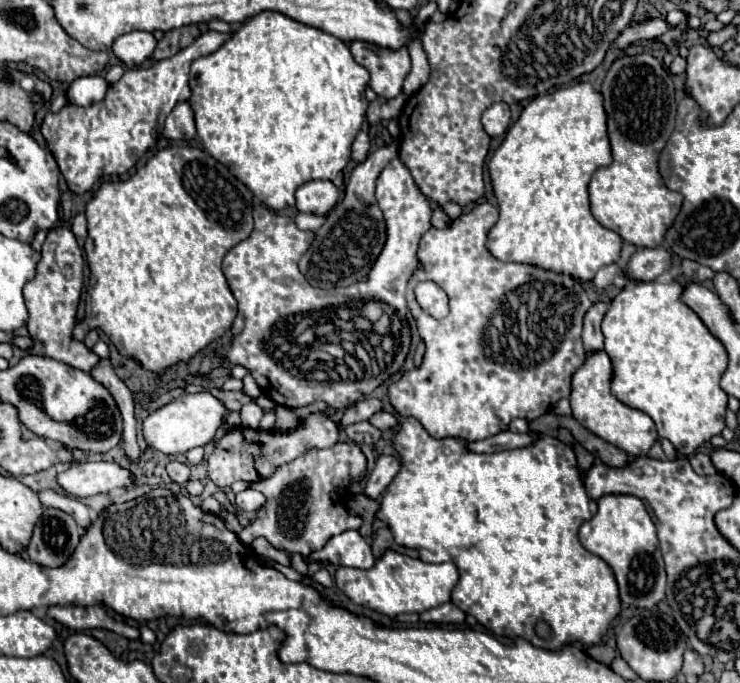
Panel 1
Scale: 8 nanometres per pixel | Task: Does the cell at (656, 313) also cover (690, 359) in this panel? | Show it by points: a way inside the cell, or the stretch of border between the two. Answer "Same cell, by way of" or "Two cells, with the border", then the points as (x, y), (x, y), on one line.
Same cell, by way of (676, 333)

